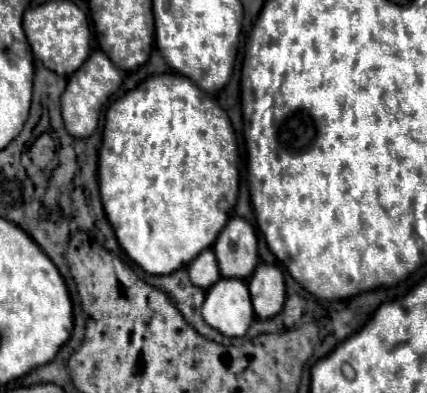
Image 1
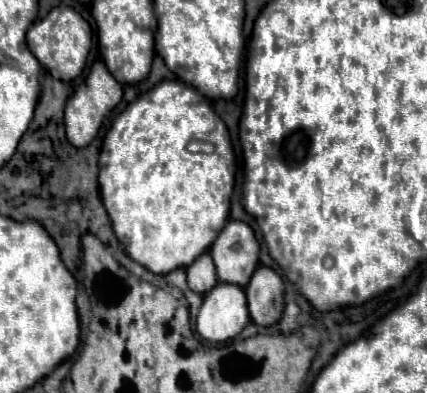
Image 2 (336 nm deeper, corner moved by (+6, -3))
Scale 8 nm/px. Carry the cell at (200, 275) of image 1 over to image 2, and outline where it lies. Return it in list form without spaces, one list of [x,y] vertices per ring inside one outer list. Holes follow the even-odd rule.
[[[204,252],[202,256],[198,256],[188,268],[188,288],[198,292],[198,294],[206,294],[210,288],[214,288],[216,280],[216,272],[214,272],[214,262],[210,260],[210,254]]]

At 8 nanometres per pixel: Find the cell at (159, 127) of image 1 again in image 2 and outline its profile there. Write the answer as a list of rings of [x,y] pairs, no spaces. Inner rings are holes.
[[[164,80],[164,82],[156,84],[152,90],[148,90],[146,94],[142,94],[140,98],[136,98],[134,102],[130,102],[126,106],[126,110],[112,122],[112,126],[104,138],[104,146],[102,146],[102,154],[100,154],[98,182],[100,182],[100,194],[102,194],[104,208],[112,220],[112,228],[114,228],[118,240],[122,242],[124,250],[128,252],[128,256],[154,274],[168,274],[176,268],[190,266],[202,252],[210,250],[214,236],[218,236],[218,232],[222,230],[222,224],[226,224],[226,220],[228,220],[230,196],[234,190],[234,172],[236,172],[236,164],[234,164],[234,154],[232,154],[226,124],[212,110],[208,100],[202,94],[198,94],[194,88],[190,88],[188,84],[182,84],[180,80]]]

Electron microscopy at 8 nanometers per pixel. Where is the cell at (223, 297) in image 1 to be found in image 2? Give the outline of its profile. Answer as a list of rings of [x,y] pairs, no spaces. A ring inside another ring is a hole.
[[[216,284],[206,296],[196,318],[196,330],[204,340],[224,342],[238,336],[250,322],[246,294],[236,284]]]

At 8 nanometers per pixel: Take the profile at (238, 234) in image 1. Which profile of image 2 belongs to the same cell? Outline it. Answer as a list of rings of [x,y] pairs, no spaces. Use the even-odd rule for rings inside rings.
[[[228,220],[210,248],[218,280],[244,288],[258,268],[258,252],[260,246],[254,238],[254,230],[246,222]]]

